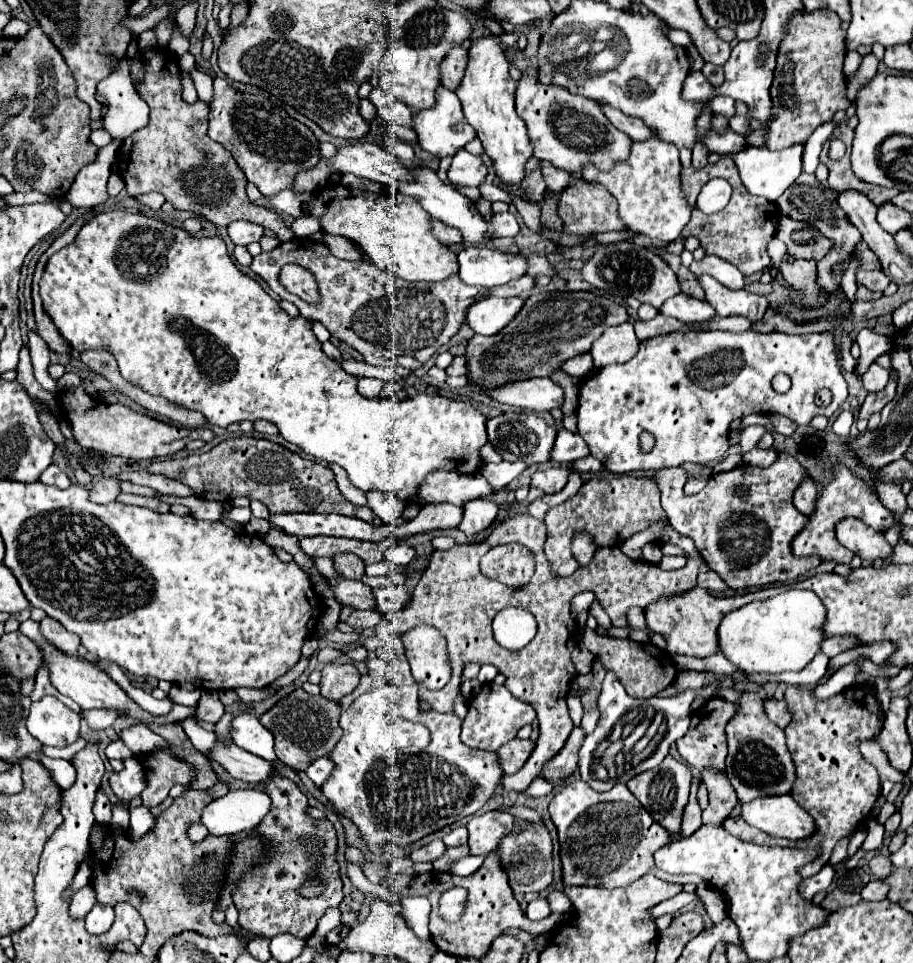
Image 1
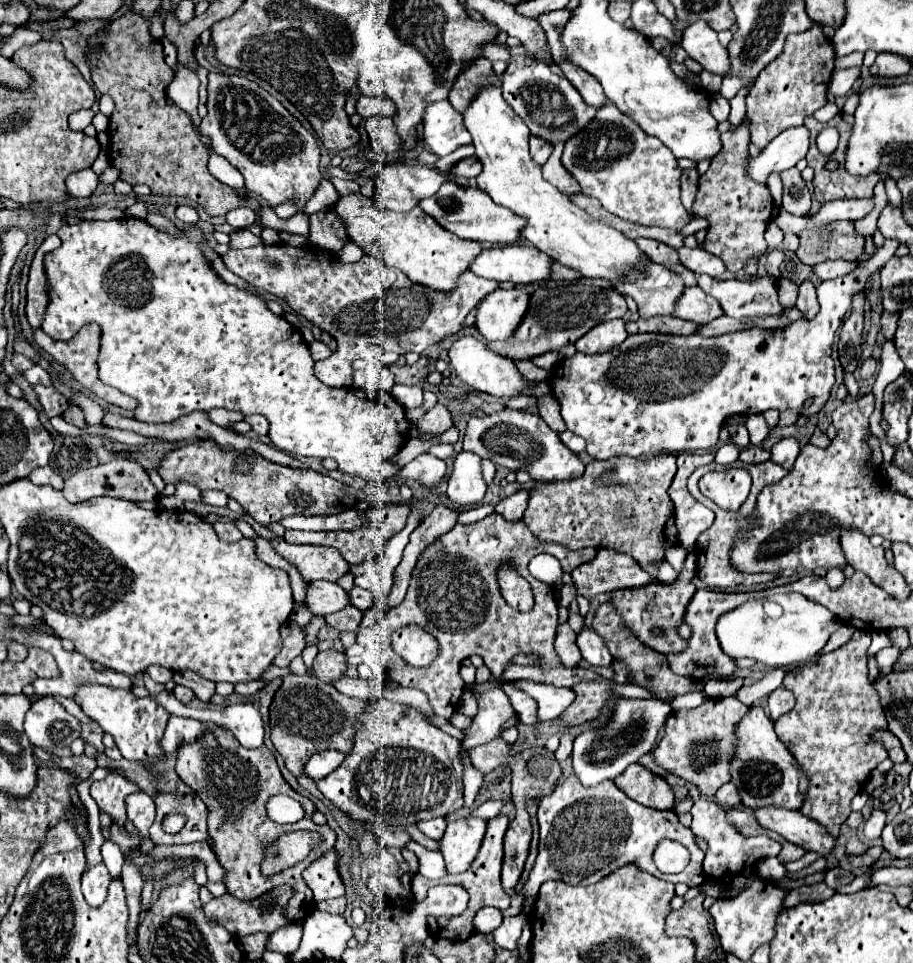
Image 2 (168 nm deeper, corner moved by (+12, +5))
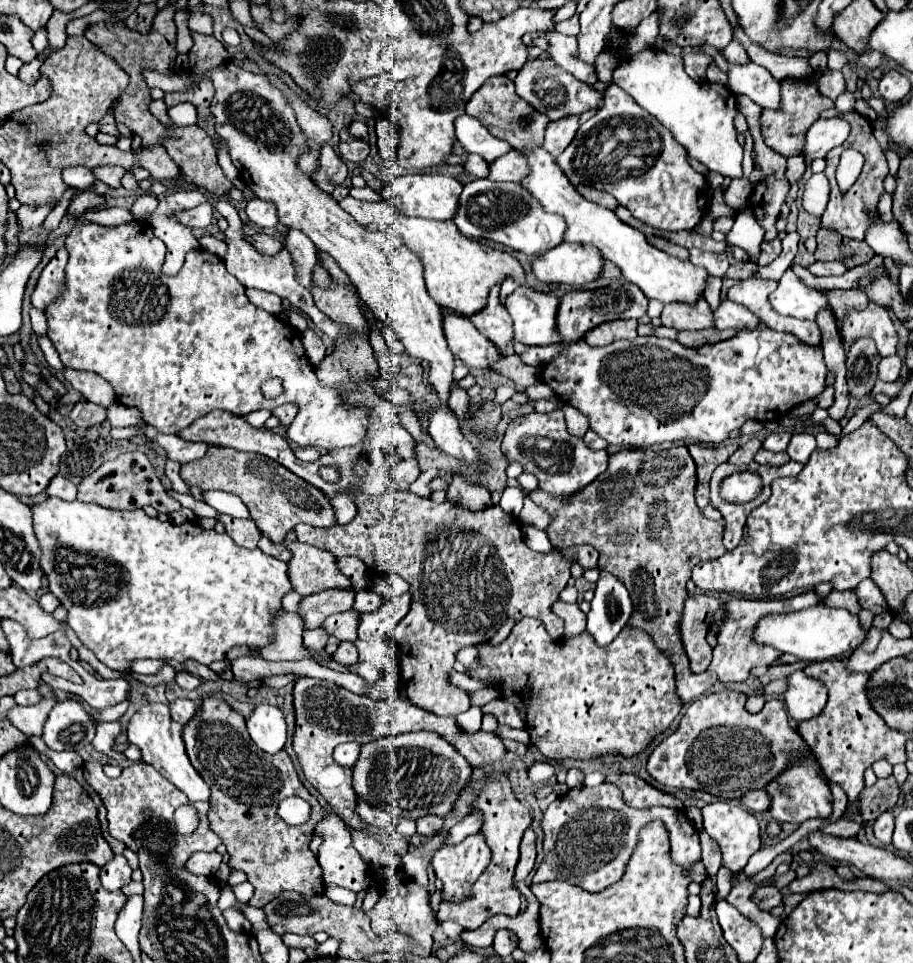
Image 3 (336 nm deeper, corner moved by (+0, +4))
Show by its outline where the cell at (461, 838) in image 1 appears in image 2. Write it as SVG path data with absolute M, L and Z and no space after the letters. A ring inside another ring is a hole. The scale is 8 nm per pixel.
M434 817L434 819L426 819L426 821L418 821L416 823L418 829L430 837L430 839L440 839L440 835L444 835L444 827L446 827L446 821L442 817Z

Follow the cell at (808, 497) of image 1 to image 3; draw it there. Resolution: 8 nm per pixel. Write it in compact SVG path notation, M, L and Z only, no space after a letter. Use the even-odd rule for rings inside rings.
M794 432L790 438L790 444L786 452L790 454L792 460L806 464L810 454L816 450L816 438L810 432Z

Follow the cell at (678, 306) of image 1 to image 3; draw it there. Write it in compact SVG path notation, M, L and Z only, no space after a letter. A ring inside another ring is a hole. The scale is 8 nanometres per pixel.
M722 300L720 306L714 310L714 326L724 330L724 328L756 328L760 320L742 304Z

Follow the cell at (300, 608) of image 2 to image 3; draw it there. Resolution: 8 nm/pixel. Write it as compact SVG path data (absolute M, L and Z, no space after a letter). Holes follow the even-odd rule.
M288 592L288 594L284 596L284 600L282 600L284 610L288 610L288 612L298 612L300 600L302 600L302 596L300 596L298 592Z

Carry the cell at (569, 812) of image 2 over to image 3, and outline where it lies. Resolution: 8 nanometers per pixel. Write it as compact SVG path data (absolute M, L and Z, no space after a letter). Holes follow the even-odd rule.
M614 784L600 786L574 786L566 794L558 796L542 818L544 830L544 860L534 874L534 884L548 880L568 880L588 892L600 892L618 882L628 866L628 860L638 844L638 834L644 824L654 820L664 822L670 838L672 862L686 872L702 862L698 832L682 810L674 808L632 808L624 804L620 788Z

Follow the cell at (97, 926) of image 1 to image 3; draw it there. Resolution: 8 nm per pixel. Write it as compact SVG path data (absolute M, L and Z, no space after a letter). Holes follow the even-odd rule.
M114 856L108 864L100 868L100 882L102 888L108 892L122 890L126 884L130 884L130 876L132 876L132 868L128 866L124 856Z

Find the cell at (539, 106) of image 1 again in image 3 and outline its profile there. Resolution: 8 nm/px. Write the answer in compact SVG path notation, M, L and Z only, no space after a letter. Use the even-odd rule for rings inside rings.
M538 56L524 64L524 68L518 72L518 76L514 80L516 94L520 98L524 98L528 104L532 104L532 108L536 108L538 112L544 112L552 122L568 118L568 116L578 116L584 110L592 110L600 104L600 100L602 100L600 92L596 92L590 84L576 80L572 74L568 74L566 70L562 70L560 66L554 66L550 62L552 60L546 56Z

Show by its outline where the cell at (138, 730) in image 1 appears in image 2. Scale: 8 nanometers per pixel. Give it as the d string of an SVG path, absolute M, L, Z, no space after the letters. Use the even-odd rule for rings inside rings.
M170 715L168 727L166 727L166 733L164 733L164 739L162 739L162 747L164 747L164 751L168 751L168 755L172 755L172 753L178 751L182 741L190 743L198 735L202 735L204 731L208 731L208 725L204 725L202 721Z

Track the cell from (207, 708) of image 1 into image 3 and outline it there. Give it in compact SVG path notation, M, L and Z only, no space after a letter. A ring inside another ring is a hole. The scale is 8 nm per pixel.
M180 672L180 674L176 674L176 684L178 684L182 690L192 692L192 690L196 690L196 688L202 684L202 680L196 678L196 676L192 676L192 674L188 674L188 672Z

